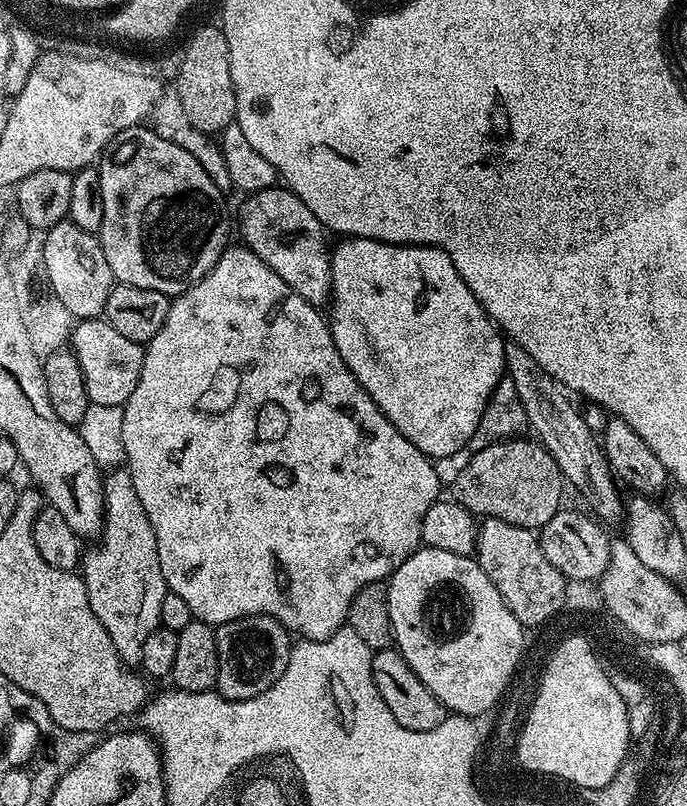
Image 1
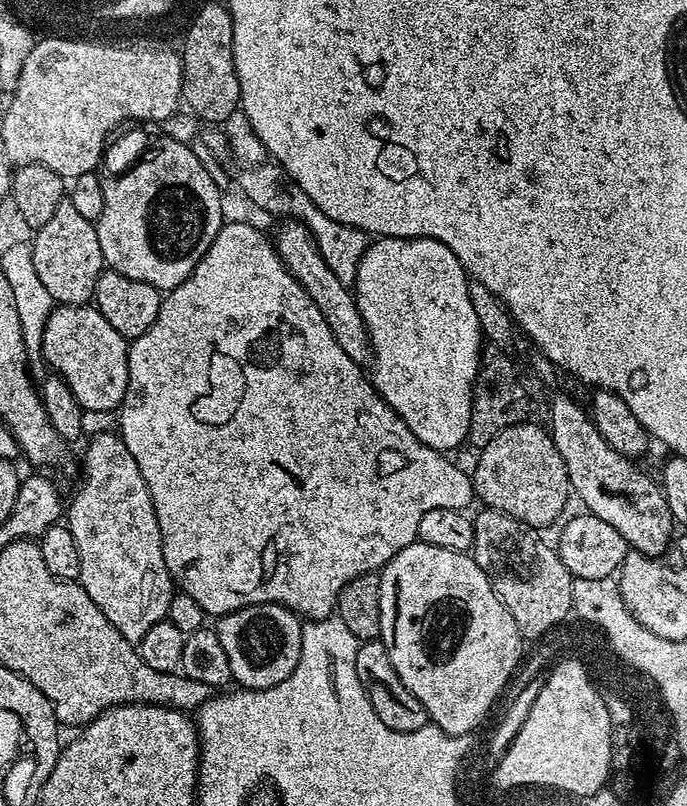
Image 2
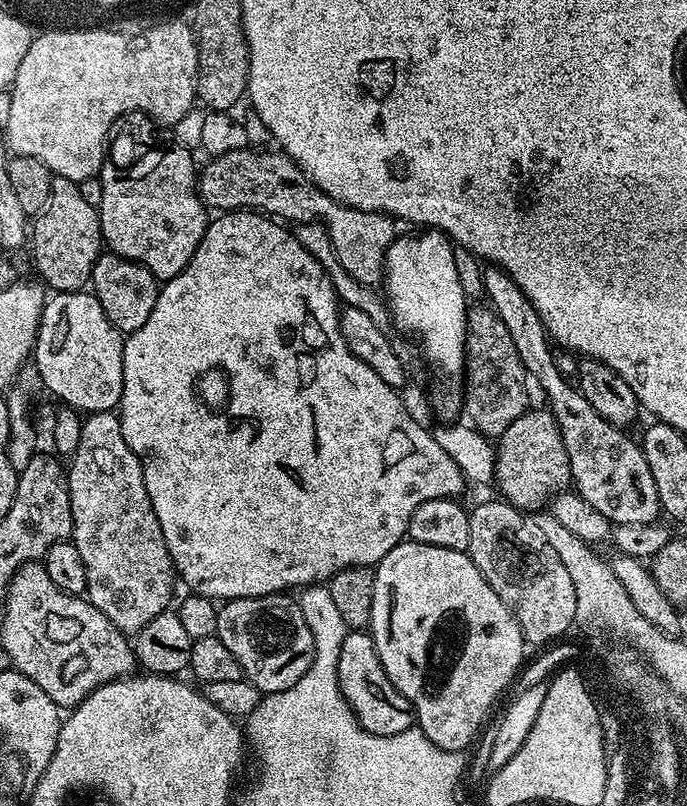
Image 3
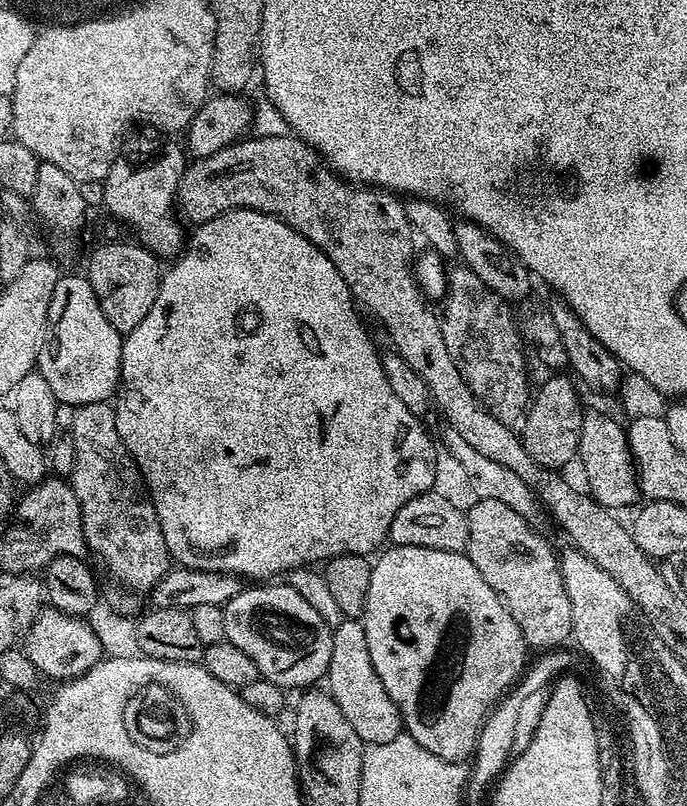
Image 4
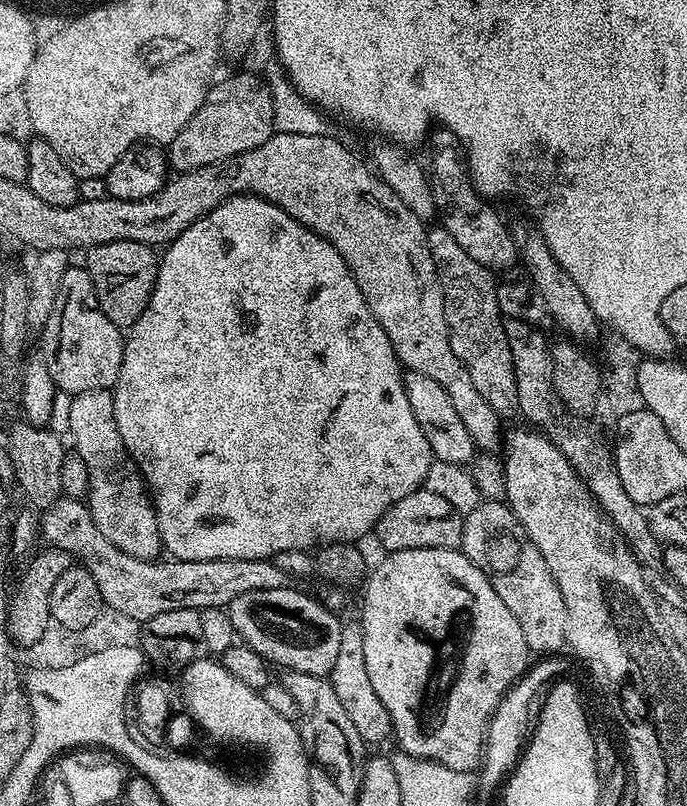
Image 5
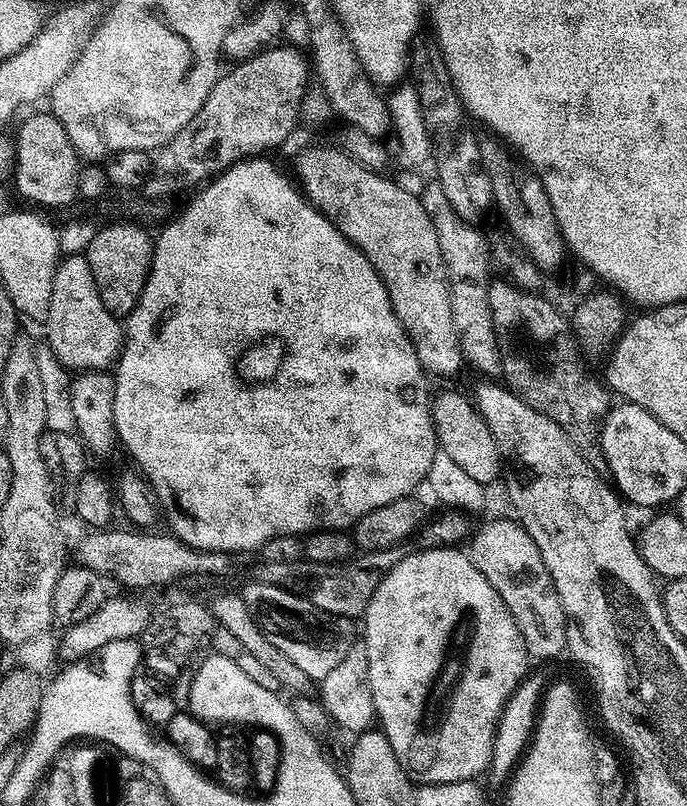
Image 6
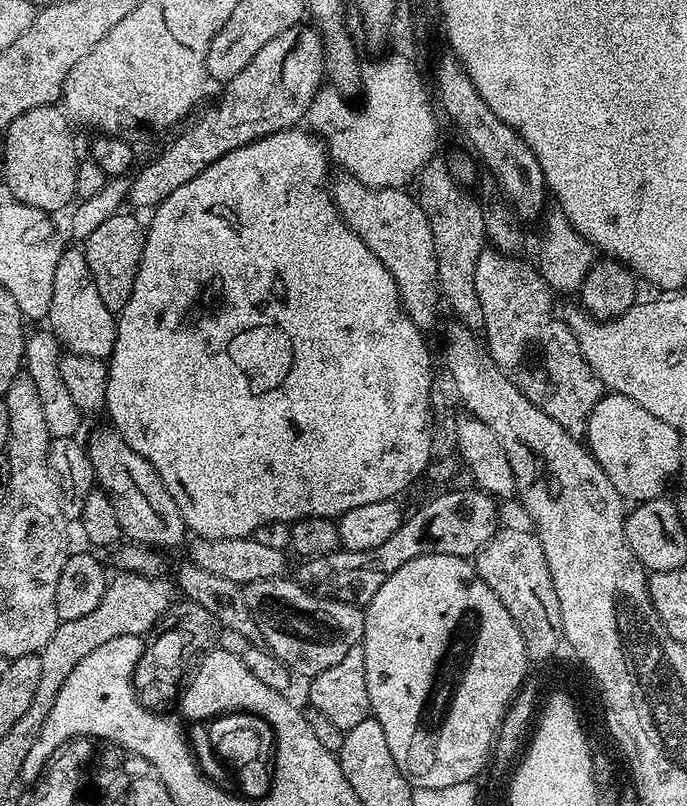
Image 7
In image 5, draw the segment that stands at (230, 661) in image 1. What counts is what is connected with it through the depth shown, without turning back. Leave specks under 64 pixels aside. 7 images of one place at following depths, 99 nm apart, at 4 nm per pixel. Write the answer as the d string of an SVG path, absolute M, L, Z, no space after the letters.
M291 586L278 590L250 590L246 594L238 594L234 602L227 606L230 622L234 622L237 637L248 647L268 661L269 665L281 664L281 669L315 676L328 676L334 662L338 659L338 645L342 642L344 624L337 613L325 608L315 595L307 596L304 592L295 592Z

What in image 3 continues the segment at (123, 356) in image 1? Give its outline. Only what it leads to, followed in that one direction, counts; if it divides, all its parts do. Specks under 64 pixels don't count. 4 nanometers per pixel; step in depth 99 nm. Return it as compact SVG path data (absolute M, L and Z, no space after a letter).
M91 291L58 292L44 301L44 312L40 315L40 329L36 335L34 363L47 391L52 391L60 399L61 405L76 409L81 414L111 412L122 398L122 354L125 337L106 318L106 310Z

